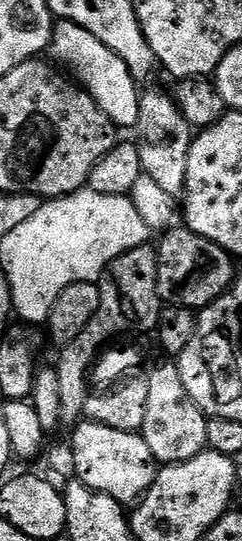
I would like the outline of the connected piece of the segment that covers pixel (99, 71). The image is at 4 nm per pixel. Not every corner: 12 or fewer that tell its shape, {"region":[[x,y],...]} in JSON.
{"region":[[71,21],[53,26],[53,60],[119,130],[140,115],[124,59]]}

